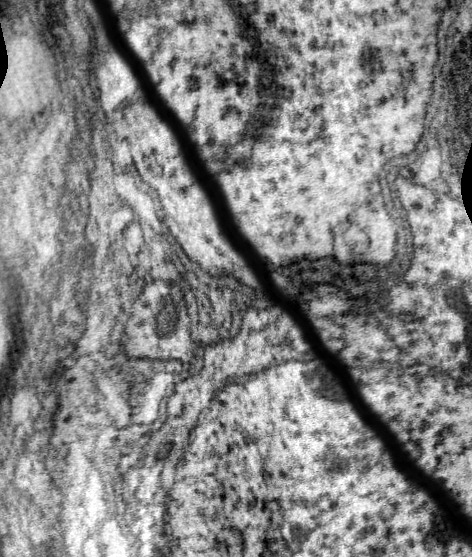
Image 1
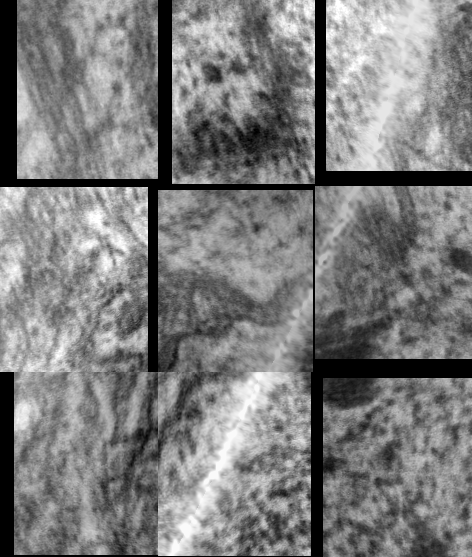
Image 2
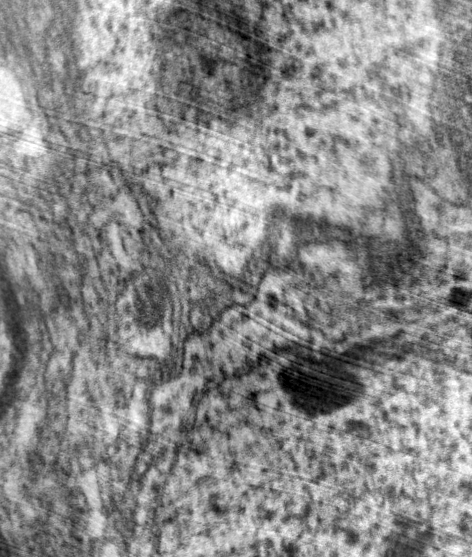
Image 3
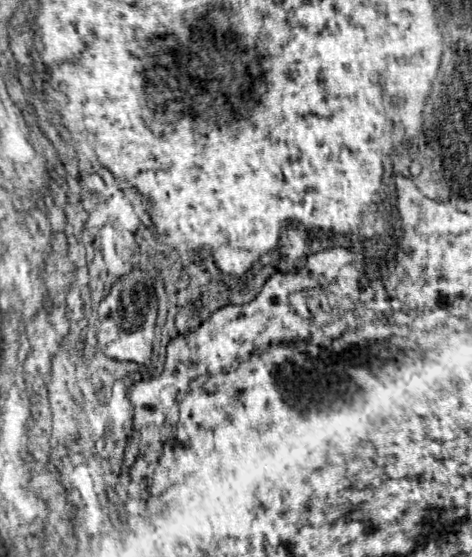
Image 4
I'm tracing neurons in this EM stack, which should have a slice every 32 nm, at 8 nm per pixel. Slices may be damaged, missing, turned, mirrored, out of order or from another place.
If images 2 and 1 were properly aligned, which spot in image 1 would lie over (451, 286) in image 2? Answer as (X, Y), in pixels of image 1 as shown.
(433, 327)

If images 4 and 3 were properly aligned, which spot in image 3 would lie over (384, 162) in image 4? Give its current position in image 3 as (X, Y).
(391, 160)

